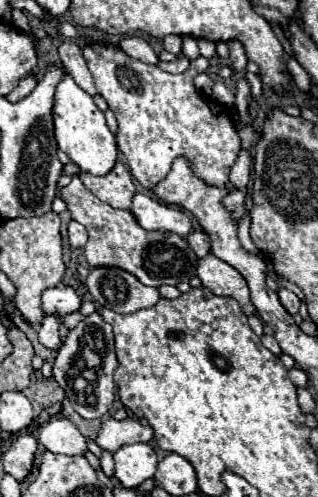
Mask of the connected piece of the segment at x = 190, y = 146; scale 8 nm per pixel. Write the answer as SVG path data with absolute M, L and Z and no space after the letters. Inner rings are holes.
M87 44L85 48L81 48L81 52L95 78L97 92L105 98L105 102L109 104L109 110L113 110L113 114L119 122L119 132L117 132L119 150L125 154L133 178L143 188L149 190L157 182L161 182L167 176L167 172L171 170L171 162L177 156L189 158L189 162L193 164L193 172L207 184L213 184L213 186L229 184L229 168L233 166L233 162L241 150L241 140L239 140L237 128L229 116L229 108L217 104L217 102L213 104L209 98L197 94L197 90L193 86L193 78L205 72L210 66L207 58L199 56L199 58L191 60L191 66L185 72L169 74L169 72L163 72L159 66L143 64L141 60L127 56L121 48L117 48L113 44Z

